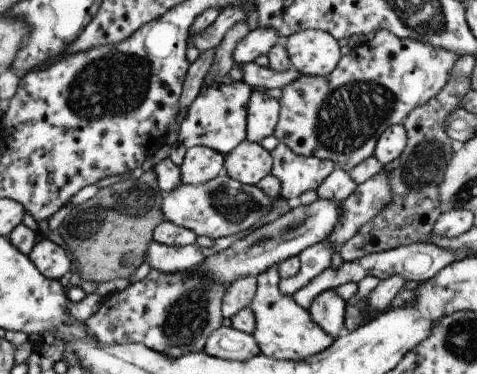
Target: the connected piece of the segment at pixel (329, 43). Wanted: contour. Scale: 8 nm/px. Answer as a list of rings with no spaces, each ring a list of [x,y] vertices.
[[[298,31],[282,42],[290,66],[301,75],[328,76],[341,57],[338,43],[324,31]]]

